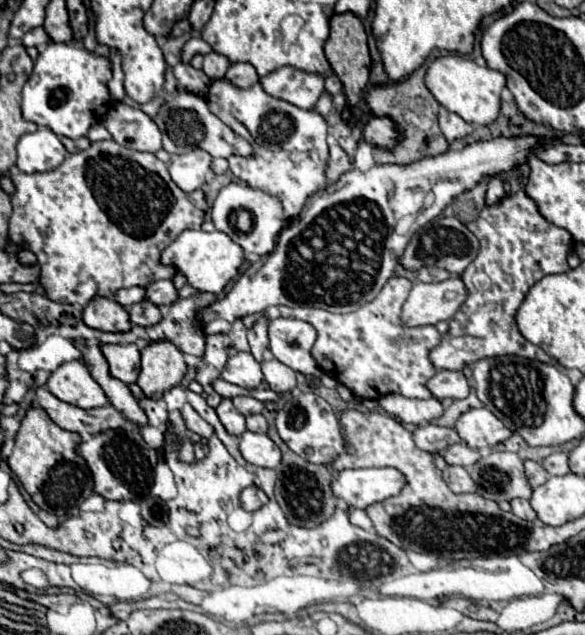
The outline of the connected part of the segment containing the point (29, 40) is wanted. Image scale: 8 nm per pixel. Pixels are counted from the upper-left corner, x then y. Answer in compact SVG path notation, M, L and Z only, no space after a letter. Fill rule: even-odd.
M39 26L39 28L33 28L29 30L25 36L23 36L23 44L29 48L29 46L37 46L37 48L43 48L47 44L49 36L45 34L45 30Z

